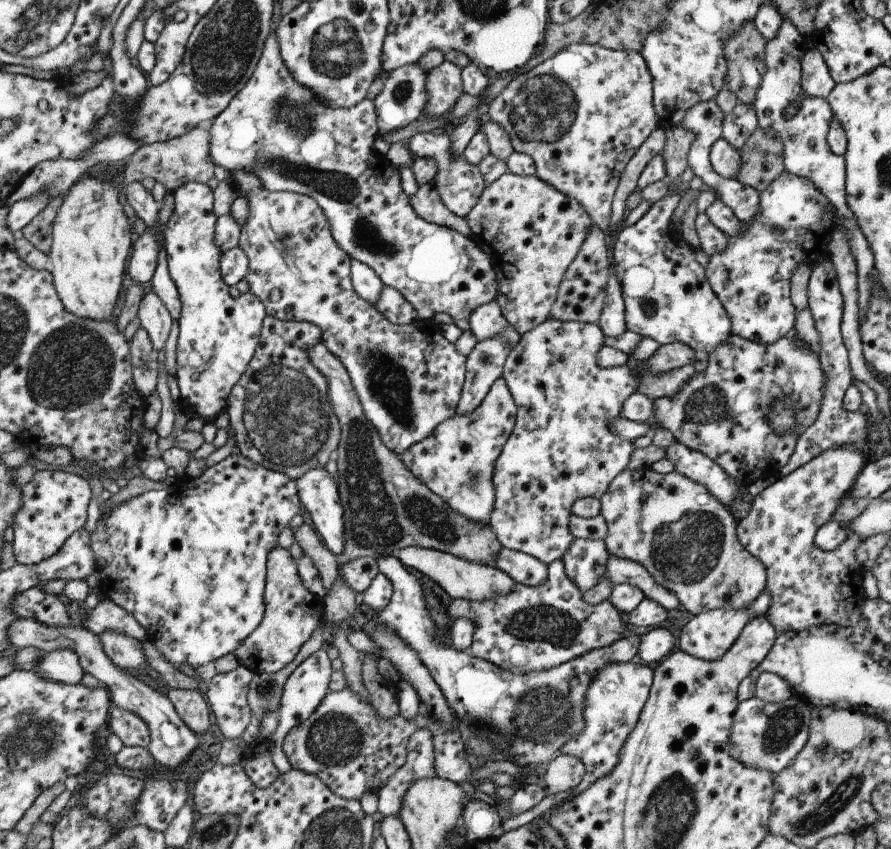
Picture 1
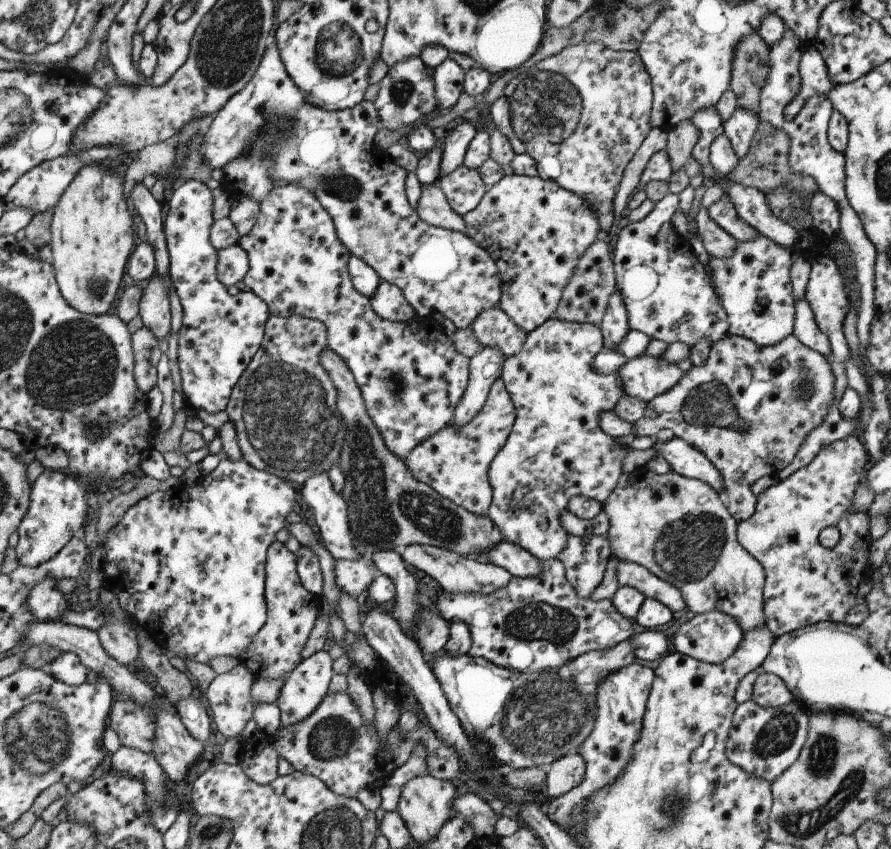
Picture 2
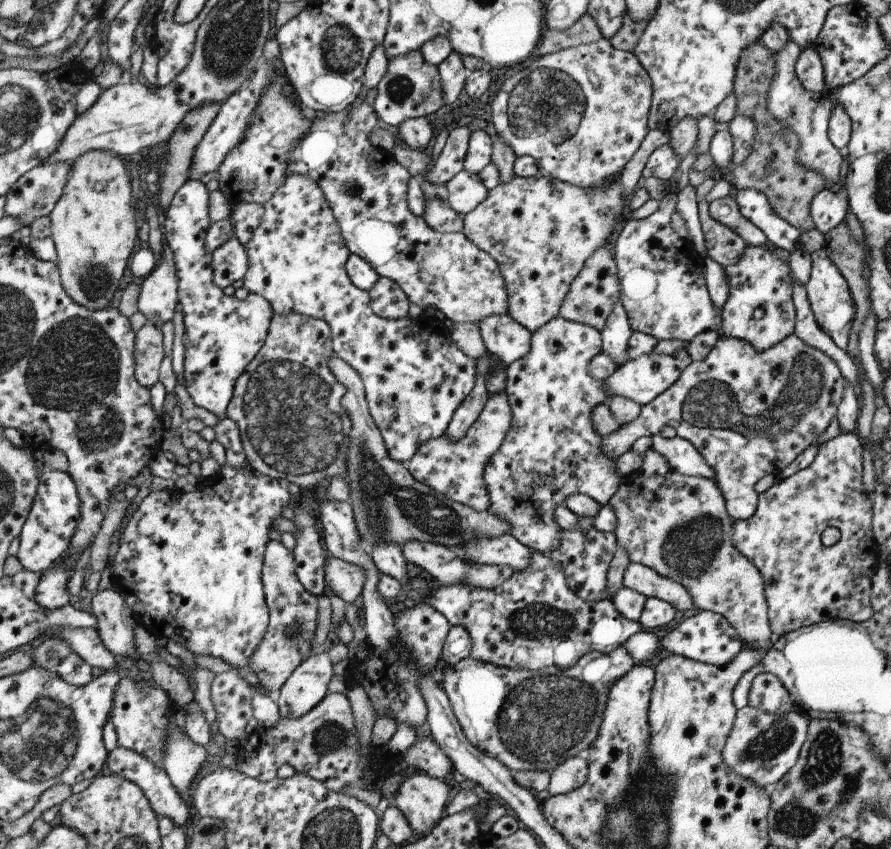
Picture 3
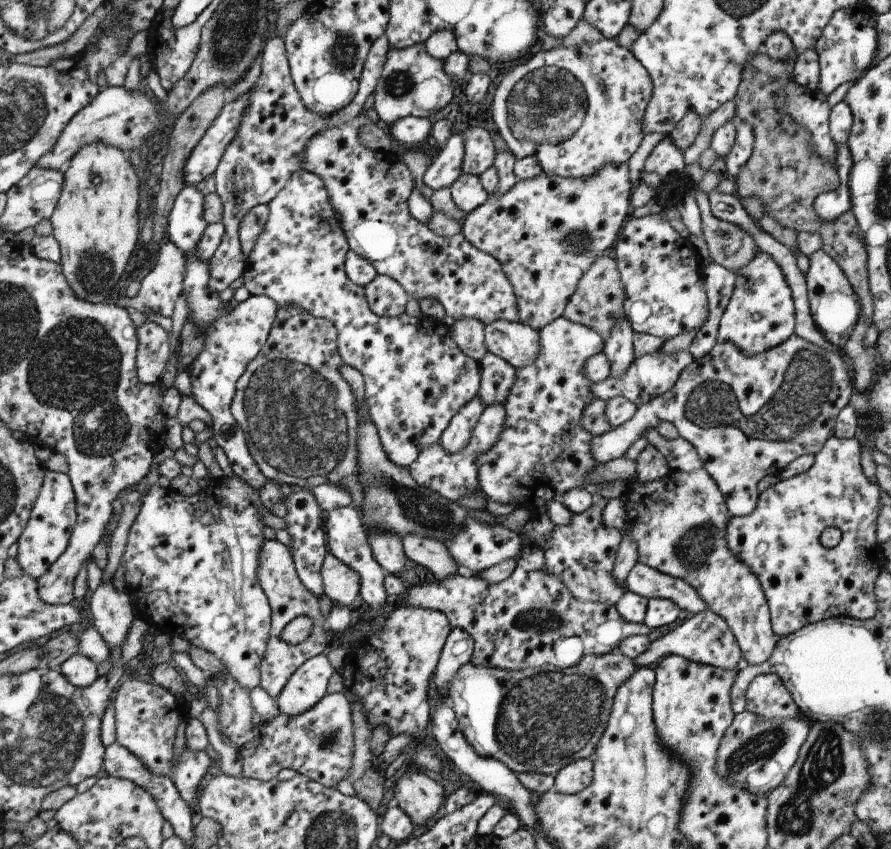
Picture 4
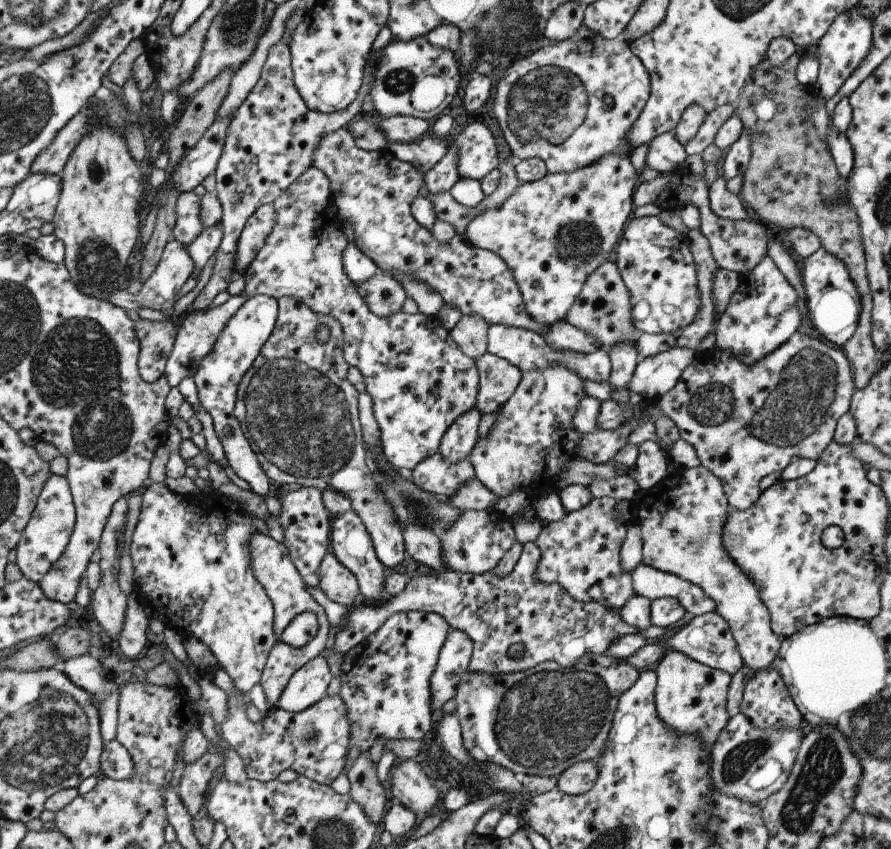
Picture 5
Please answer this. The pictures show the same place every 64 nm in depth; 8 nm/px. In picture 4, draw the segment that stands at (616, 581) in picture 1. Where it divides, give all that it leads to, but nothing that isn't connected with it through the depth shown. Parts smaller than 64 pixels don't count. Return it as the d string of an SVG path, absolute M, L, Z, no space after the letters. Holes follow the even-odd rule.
M639 562L629 570L624 583L627 590L636 595L646 599L659 597L670 600L689 614L697 614L708 608L690 584Z

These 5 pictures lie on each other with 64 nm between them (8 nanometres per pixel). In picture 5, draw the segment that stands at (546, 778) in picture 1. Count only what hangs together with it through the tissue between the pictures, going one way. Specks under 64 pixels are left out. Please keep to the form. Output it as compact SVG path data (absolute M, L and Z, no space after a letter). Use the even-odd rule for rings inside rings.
M579 761L560 774L555 787L568 795L580 795L593 786L597 775L597 762Z

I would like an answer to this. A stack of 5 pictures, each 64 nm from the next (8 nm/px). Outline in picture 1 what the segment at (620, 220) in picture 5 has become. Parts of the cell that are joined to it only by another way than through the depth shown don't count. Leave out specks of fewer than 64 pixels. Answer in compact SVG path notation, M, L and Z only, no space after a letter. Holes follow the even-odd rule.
M503 173L497 180L486 184L477 204L464 216L470 230L470 238L489 256L498 284L496 299L503 318L520 334L539 326L548 318L555 302L558 284L564 270L575 258L592 224L584 208L571 197L544 183L535 175Z

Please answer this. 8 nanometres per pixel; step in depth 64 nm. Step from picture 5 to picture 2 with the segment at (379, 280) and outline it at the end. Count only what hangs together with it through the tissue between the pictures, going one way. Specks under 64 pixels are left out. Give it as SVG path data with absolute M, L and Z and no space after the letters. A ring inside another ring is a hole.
M381 281L369 298L371 310L382 319L405 322L415 317L414 310L404 299L401 291L394 285Z

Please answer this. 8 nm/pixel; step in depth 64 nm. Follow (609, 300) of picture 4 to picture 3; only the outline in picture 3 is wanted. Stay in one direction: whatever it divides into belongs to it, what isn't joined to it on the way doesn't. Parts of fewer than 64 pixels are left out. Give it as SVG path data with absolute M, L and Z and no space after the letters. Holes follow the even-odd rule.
M604 246L591 253L591 256L583 263L577 276L571 281L567 294L562 300L558 315L568 321L583 323L599 332L605 326L606 318L613 305L620 298L620 284L616 275L616 266L612 253Z

